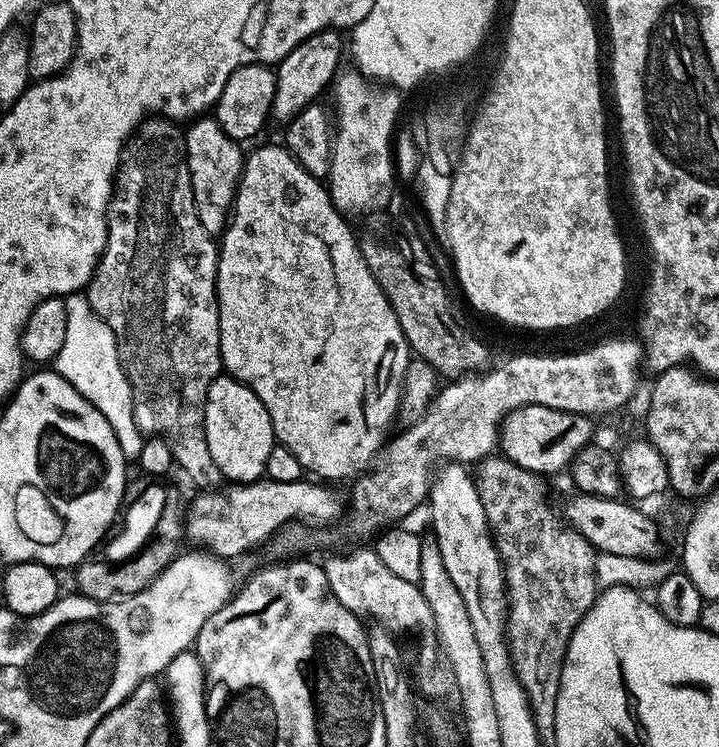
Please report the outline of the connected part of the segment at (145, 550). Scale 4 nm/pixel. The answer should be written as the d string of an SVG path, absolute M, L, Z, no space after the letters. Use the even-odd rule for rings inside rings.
M176 498L168 499L152 536L149 537L147 544L136 555L120 563L109 563L103 559L100 559L101 561L94 560L96 558L79 561L74 568L74 573L76 572L75 591L91 600L102 601L138 594L146 586L150 586L150 582L154 582L154 578L158 578L158 574L162 574L162 570L166 570L166 566L171 560L176 559L181 551L180 538L182 540L185 535L183 527L185 519L186 512L182 504L180 508Z

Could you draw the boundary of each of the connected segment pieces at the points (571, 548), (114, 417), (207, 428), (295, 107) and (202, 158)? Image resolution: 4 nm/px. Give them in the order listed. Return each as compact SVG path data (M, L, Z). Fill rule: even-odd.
M493 454L491 456L485 456L483 460L475 465L474 479L476 481L476 489L478 490L478 498L482 498L482 510L486 510L488 530L492 533L492 541L496 543L496 550L500 555L500 564L504 568L504 586L508 600L508 608L506 611L506 639L508 657L512 662L512 669L528 697L549 696L549 698L555 698L560 695L560 675L562 674L564 655L568 649L568 642L572 637L572 631L576 629L578 622L582 622L584 615L590 611L598 599L596 578L596 559L598 553L592 547L592 543L582 533L577 532L575 528L565 523L561 513L559 516L552 509L552 504L548 501L548 488L544 485L545 477L541 473L532 472L529 468L518 466L514 462L510 462L502 454Z
M73 294L64 300L64 305L66 306L66 342L62 342L62 350L55 358L55 371L59 372L62 378L66 378L66 382L70 382L70 386L74 386L74 390L78 390L78 394L82 394L82 398L86 398L91 402L106 418L106 422L110 422L125 457L139 457L146 437L144 433L138 430L138 426L134 422L132 387L126 378L123 366L120 364L114 334L110 330L110 326L106 326L104 319L92 309L87 295Z
M221 374L211 383L204 407L204 433L210 456L223 479L231 483L255 483L264 476L266 459L275 444L273 423L262 400L244 383Z
M335 29L316 32L280 60L275 69L276 86L270 113L274 122L288 123L297 113L313 103L323 89L325 91L331 85L340 68L338 64L342 54L342 40L339 36L341 35Z
M200 118L187 125L184 132L184 149L188 155L188 169L190 170L190 182L194 190L194 202L198 210L198 222L210 234L223 233L227 228L233 204L236 203L236 188L240 184L240 174L244 170L245 153L240 153L241 145L231 140L222 126L214 118Z

